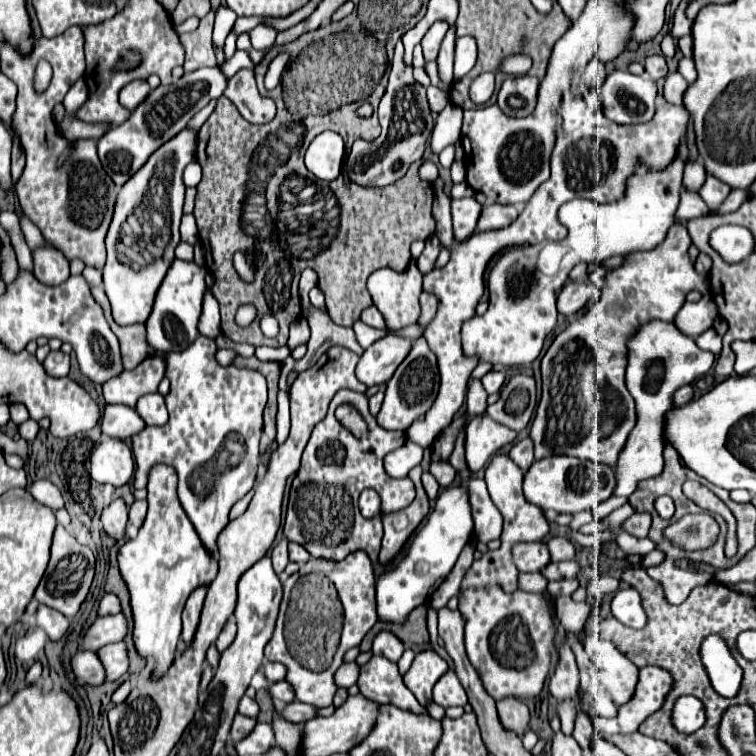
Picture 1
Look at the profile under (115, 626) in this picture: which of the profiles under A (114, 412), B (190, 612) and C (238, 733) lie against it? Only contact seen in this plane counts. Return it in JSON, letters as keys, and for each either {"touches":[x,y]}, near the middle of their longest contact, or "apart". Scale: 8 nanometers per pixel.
{"A":"apart","B":"apart","C":"apart"}

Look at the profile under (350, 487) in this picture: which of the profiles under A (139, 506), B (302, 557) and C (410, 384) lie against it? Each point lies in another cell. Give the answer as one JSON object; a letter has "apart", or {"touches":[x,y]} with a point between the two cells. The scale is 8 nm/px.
{"A":"apart","B":{"touches":[302,546]},"C":{"touches":[385,428]}}

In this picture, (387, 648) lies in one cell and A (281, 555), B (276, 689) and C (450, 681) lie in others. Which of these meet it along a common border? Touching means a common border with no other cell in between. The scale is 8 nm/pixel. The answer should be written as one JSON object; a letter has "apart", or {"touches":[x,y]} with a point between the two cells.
{"A":"apart","B":"apart","C":"apart"}

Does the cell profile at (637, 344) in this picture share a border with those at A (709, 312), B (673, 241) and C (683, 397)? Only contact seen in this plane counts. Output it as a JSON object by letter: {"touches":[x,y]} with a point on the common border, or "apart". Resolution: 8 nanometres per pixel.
{"A":{"touches":[681,331]},"B":{"touches":[627,386]},"C":{"touches":[677,390]}}

